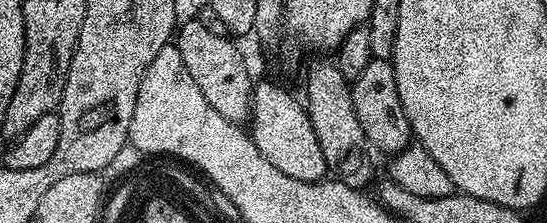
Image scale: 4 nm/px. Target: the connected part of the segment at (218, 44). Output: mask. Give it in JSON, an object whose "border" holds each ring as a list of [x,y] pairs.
{"border":[[[198,18],[182,21],[174,33],[173,43],[185,62],[185,70],[189,70],[209,106],[213,106],[221,118],[229,118],[229,122],[242,125],[251,115],[253,79],[242,50],[235,45],[238,43],[230,35],[216,35],[208,31]]]}

